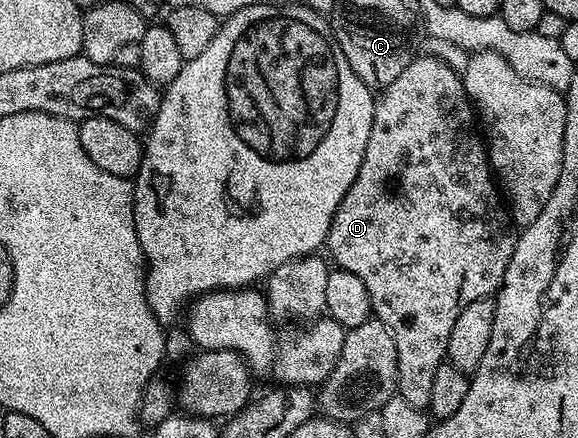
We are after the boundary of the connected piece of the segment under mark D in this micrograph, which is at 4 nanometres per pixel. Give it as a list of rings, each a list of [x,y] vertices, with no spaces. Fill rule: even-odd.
[[[419,55],[415,60],[411,61],[401,75],[389,83],[386,91],[378,94],[375,102],[375,114],[373,115],[373,127],[369,131],[369,143],[365,147],[365,159],[361,159],[361,171],[357,171],[357,179],[353,179],[353,187],[349,187],[349,191],[345,191],[345,199],[341,199],[341,207],[337,207],[337,211],[333,215],[333,223],[327,232],[327,239],[325,242],[326,252],[331,252],[331,257],[336,262],[334,263],[338,268],[344,269],[357,275],[358,279],[365,285],[365,290],[368,292],[369,299],[371,300],[371,312],[380,321],[391,329],[393,339],[396,340],[397,347],[397,363],[399,364],[399,386],[398,394],[402,396],[410,407],[420,410],[426,410],[427,404],[431,401],[431,396],[435,393],[435,376],[439,373],[439,364],[444,364],[447,356],[447,344],[449,343],[449,331],[453,331],[453,323],[457,319],[457,315],[461,315],[461,311],[465,311],[465,307],[469,307],[469,303],[473,303],[482,297],[491,297],[492,294],[498,290],[500,283],[503,282],[505,271],[509,267],[509,259],[515,250],[515,238],[517,236],[517,226],[511,219],[510,212],[505,204],[504,198],[501,196],[500,186],[497,184],[496,178],[491,172],[491,162],[487,160],[487,147],[484,138],[481,136],[480,130],[477,128],[477,113],[471,104],[471,99],[468,97],[465,87],[463,86],[462,76],[458,72],[455,73],[442,61],[439,57],[424,57]]]

